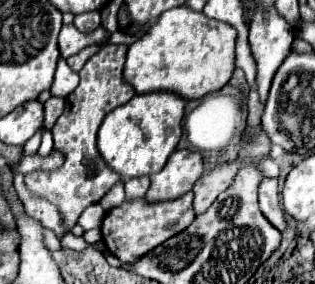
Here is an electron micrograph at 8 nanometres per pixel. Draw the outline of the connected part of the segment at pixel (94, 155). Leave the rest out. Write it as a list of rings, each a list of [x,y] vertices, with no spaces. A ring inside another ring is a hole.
[[[106,45],[100,53],[86,61],[80,71],[80,85],[66,97],[66,109],[52,129],[54,151],[60,151],[64,155],[62,167],[54,171],[32,171],[24,175],[24,183],[30,191],[38,193],[60,209],[63,225],[68,231],[76,225],[84,209],[97,203],[114,183],[120,181],[120,175],[102,159],[96,147],[96,133],[106,113],[134,97],[134,89],[122,77],[126,51],[126,45]]]

